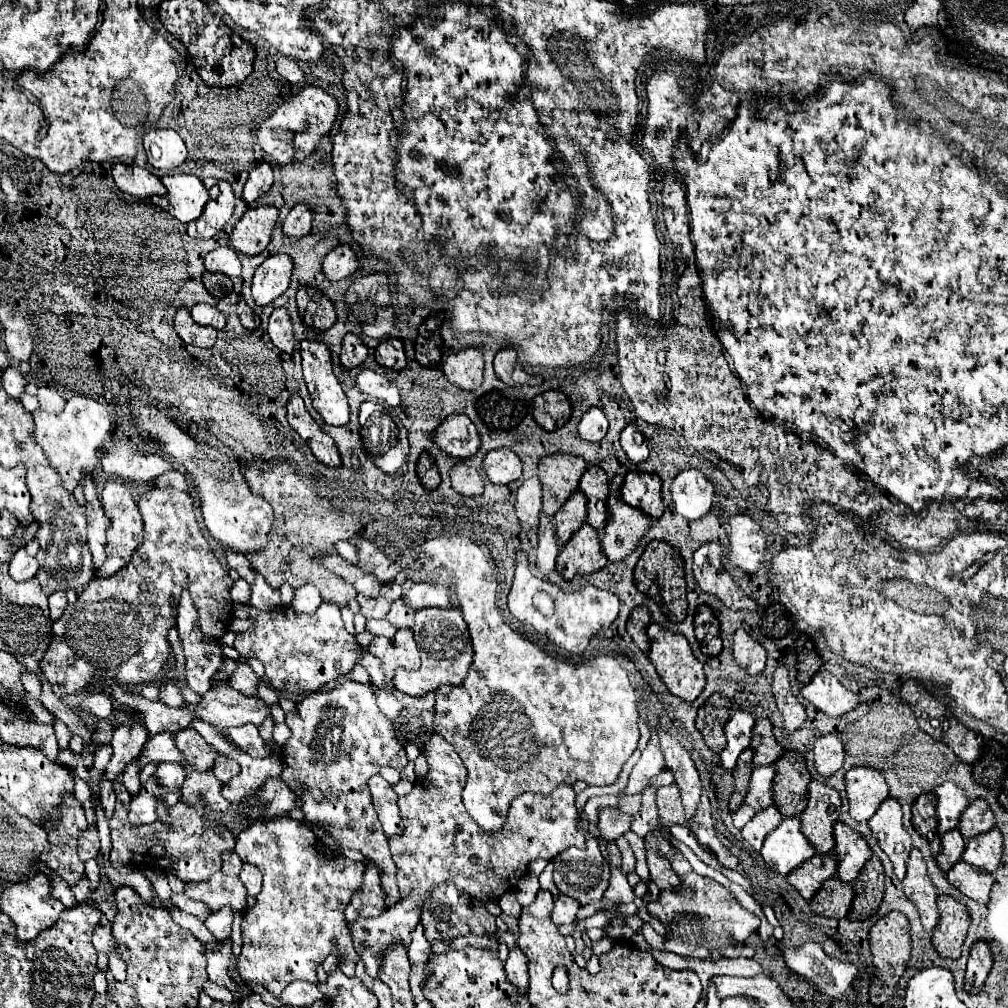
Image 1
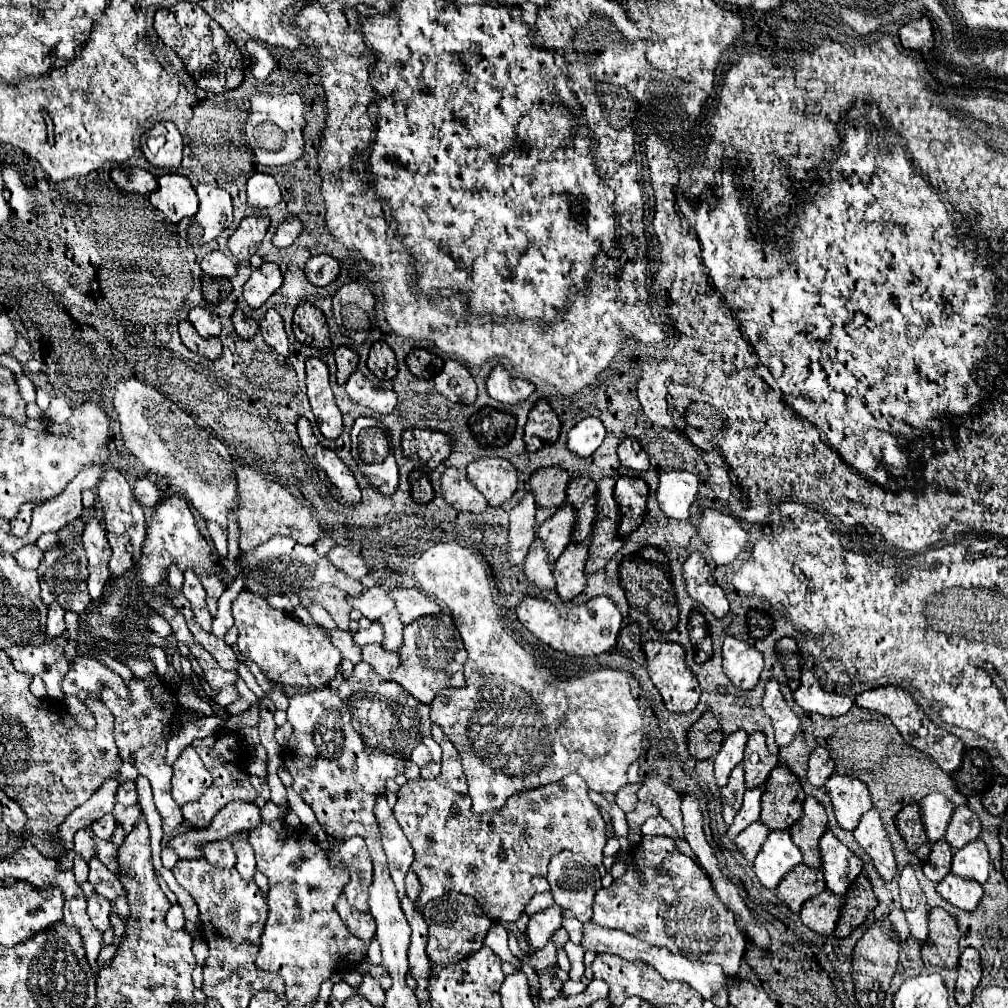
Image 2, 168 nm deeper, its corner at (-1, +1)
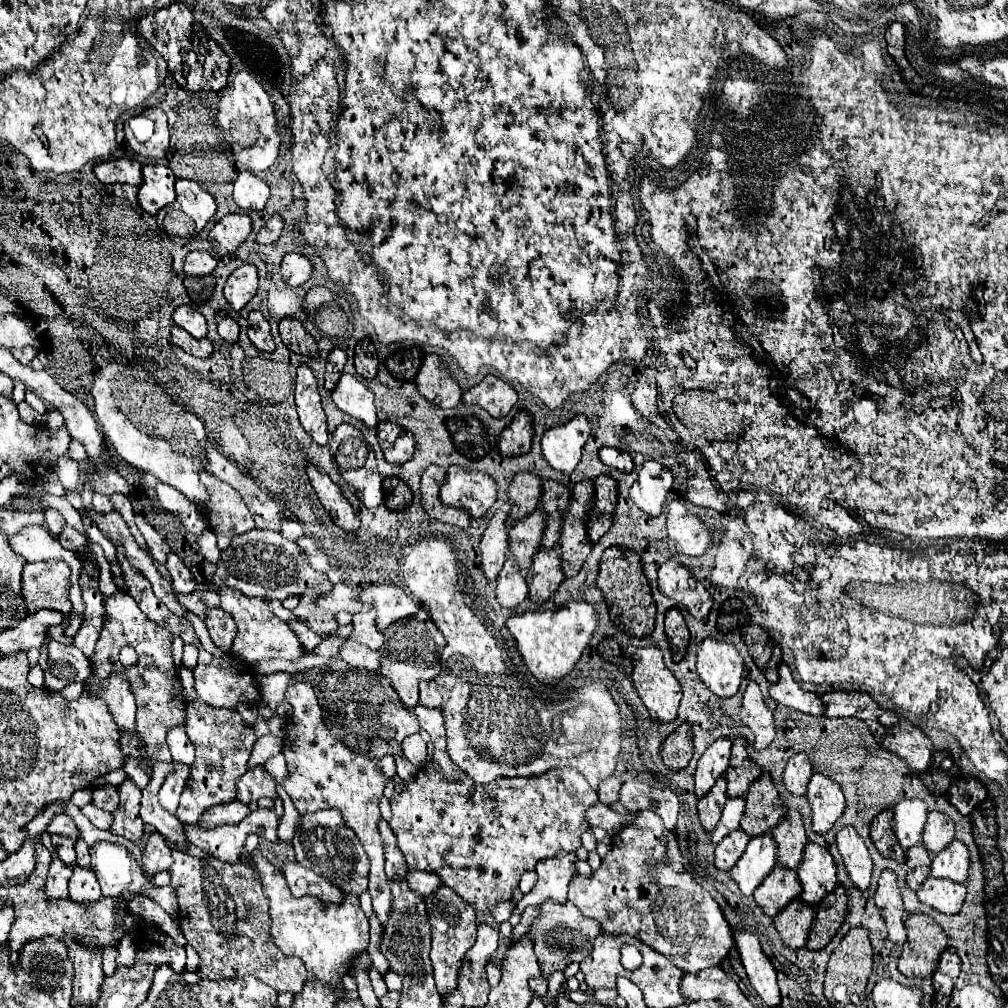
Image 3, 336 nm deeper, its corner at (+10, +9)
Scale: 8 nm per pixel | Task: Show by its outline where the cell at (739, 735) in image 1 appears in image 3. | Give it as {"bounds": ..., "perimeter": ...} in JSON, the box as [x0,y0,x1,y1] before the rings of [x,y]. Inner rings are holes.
{"bounds":[695,740,731,798],"perimeter":[[[717,740],[705,750],[695,770],[695,796],[697,798],[703,798],[713,788],[717,778],[725,774],[727,764],[729,764],[729,754],[731,754],[731,740]]]}

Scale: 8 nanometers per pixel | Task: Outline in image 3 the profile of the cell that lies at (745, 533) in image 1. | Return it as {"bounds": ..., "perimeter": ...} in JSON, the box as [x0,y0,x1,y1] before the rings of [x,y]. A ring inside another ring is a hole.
{"bounds":[667,500,711,556],"perimeter":[[[673,500],[667,510],[667,536],[677,546],[677,552],[701,556],[711,546],[711,532],[681,500]]]}

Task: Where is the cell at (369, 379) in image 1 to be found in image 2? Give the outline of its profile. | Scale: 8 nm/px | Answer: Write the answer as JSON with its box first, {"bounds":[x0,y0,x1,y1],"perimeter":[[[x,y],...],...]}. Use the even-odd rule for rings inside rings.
{"bounds":[346,370,396,414],"perimeter":[[[356,370],[348,378],[346,392],[354,402],[368,406],[380,414],[390,414],[396,408],[396,392],[374,386],[374,382],[366,378],[360,370]]]}

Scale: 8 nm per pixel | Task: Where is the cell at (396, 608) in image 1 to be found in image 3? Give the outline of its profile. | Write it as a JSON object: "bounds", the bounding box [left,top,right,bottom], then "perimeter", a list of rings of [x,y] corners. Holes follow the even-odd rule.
{"bounds":[349,610,385,650],"perimeter":[[[373,610],[359,612],[353,616],[353,632],[349,638],[369,646],[371,650],[377,650],[385,642],[385,636],[381,632],[377,632],[377,628],[373,624]]]}

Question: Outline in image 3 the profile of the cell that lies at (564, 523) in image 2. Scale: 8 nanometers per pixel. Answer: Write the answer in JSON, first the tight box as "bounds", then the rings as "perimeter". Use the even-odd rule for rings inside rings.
{"bounds":[509,508,545,572],"perimeter":[[[537,508],[509,530],[509,554],[517,560],[517,566],[523,572],[529,570],[531,558],[539,550],[541,528],[545,528],[545,516],[541,516],[541,508]]]}

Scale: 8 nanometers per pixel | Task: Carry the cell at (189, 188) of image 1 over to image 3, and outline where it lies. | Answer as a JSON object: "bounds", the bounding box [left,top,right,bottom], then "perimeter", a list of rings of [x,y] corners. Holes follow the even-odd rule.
{"bounds":[137,166,175,214],"perimeter":[[[143,166],[143,182],[137,192],[139,206],[147,214],[157,214],[163,206],[175,200],[175,176],[167,166]]]}

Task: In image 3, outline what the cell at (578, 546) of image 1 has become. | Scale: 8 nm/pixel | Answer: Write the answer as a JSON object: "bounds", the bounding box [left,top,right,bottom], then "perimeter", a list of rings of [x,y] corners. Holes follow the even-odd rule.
{"bounds":[525,546,565,604],"perimeter":[[[557,546],[551,550],[539,550],[533,556],[533,564],[525,576],[529,586],[529,598],[543,604],[565,580],[561,572],[561,556],[557,556]]]}

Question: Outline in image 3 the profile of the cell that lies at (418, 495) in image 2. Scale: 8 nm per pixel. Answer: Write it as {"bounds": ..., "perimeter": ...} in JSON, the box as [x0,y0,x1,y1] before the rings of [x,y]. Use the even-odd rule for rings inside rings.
{"bounds":[383,478,411,510],"perimeter":[[[385,478],[383,480],[383,504],[389,510],[403,510],[411,504],[411,492],[409,486],[405,486],[403,480],[397,478]]]}

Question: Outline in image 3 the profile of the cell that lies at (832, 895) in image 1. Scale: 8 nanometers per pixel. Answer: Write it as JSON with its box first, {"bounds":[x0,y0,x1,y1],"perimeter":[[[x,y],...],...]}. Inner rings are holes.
{"bounds":[773,900,815,950],"perimeter":[[[793,900],[787,904],[785,910],[781,910],[773,918],[773,926],[781,934],[781,940],[787,948],[799,950],[807,942],[807,932],[813,926],[813,916],[815,916],[813,908],[801,904],[799,900]]]}

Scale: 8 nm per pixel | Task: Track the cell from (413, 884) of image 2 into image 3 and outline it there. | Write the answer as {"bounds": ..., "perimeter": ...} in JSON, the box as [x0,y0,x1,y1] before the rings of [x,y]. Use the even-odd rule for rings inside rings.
{"bounds":[409,872,443,896],"perimeter":[[[409,872],[409,886],[421,896],[433,894],[441,884],[443,882],[435,872]]]}

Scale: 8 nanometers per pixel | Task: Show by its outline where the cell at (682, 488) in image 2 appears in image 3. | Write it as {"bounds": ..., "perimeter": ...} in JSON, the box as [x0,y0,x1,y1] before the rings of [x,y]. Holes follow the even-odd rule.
{"bounds":[629,460,673,516],"perimeter":[[[647,460],[639,472],[639,478],[633,482],[629,496],[631,500],[649,516],[659,516],[673,484],[671,472],[659,462]]]}

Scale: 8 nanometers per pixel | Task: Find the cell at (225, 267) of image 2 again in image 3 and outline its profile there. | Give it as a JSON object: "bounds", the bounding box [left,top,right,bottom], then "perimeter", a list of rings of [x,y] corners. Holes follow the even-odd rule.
{"bounds":[185,252,217,276],"perimeter":[[[189,252],[187,258],[185,258],[185,274],[189,276],[207,276],[215,270],[217,266],[217,260],[213,256],[209,256],[207,252]]]}

